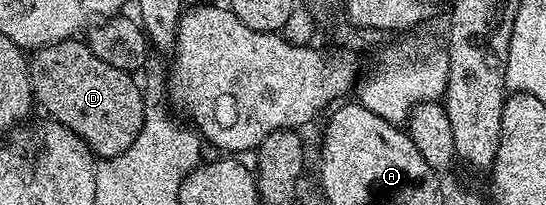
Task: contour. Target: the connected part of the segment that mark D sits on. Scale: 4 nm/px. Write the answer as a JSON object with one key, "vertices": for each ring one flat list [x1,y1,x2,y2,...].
{"vertices":[[68,38,64,42,41,46,31,55,28,71,39,109,41,106,51,121,61,122,66,128,70,128,70,132,78,135,91,148,97,159,118,156,123,150,130,148,138,132,142,132,145,91,138,88,135,77,129,71,114,68,114,64,106,64,106,60,98,60,87,41]]}

